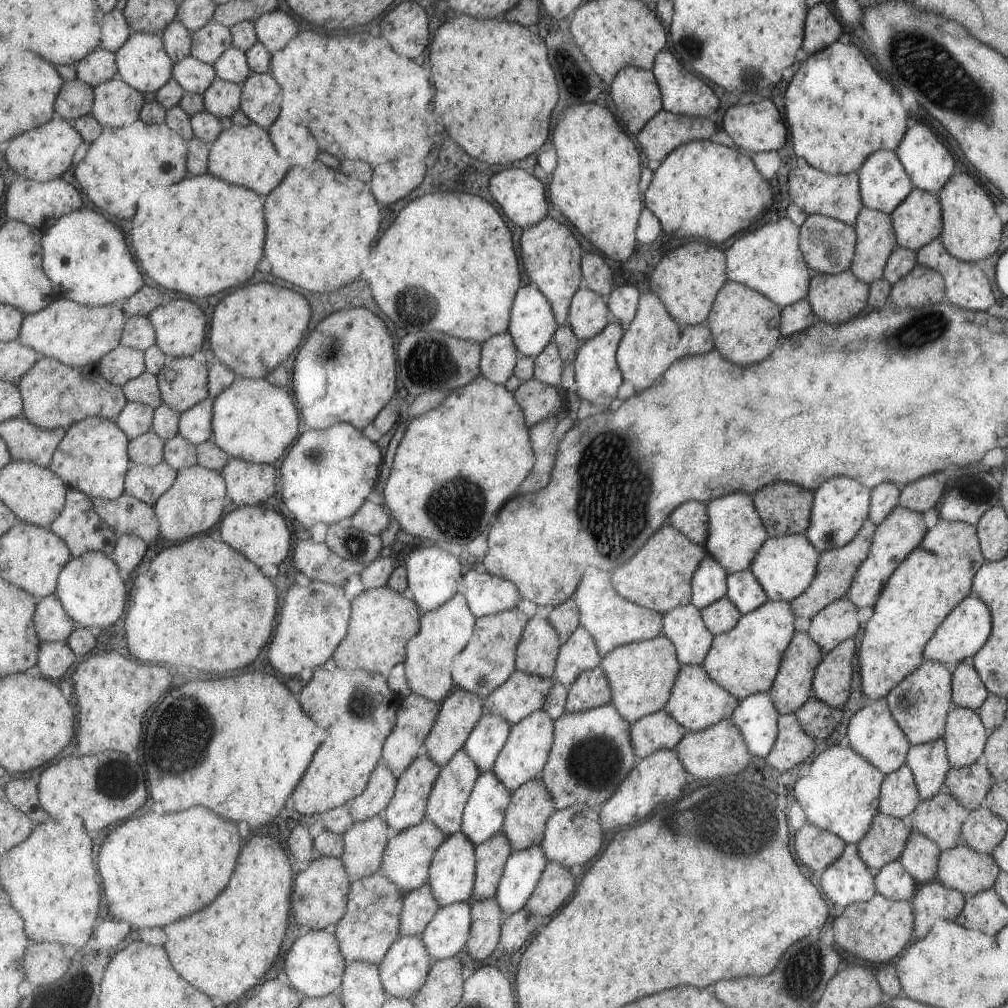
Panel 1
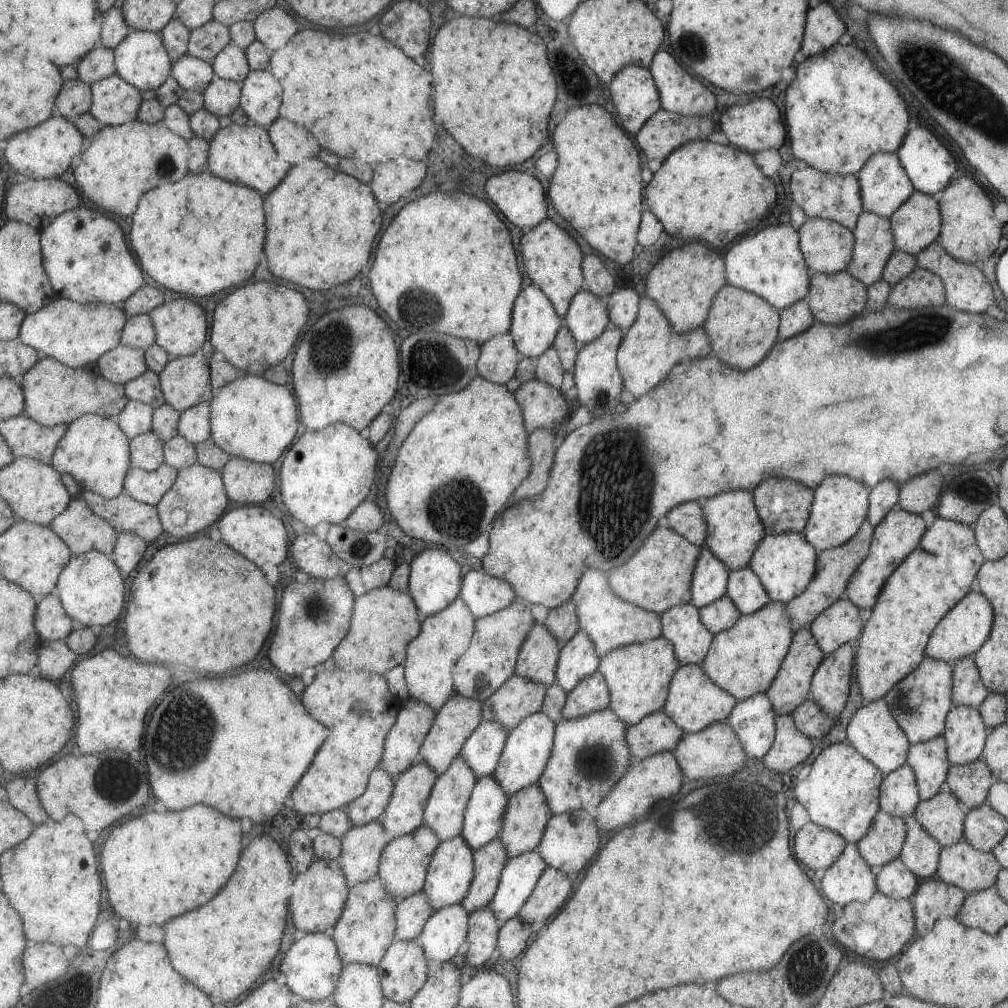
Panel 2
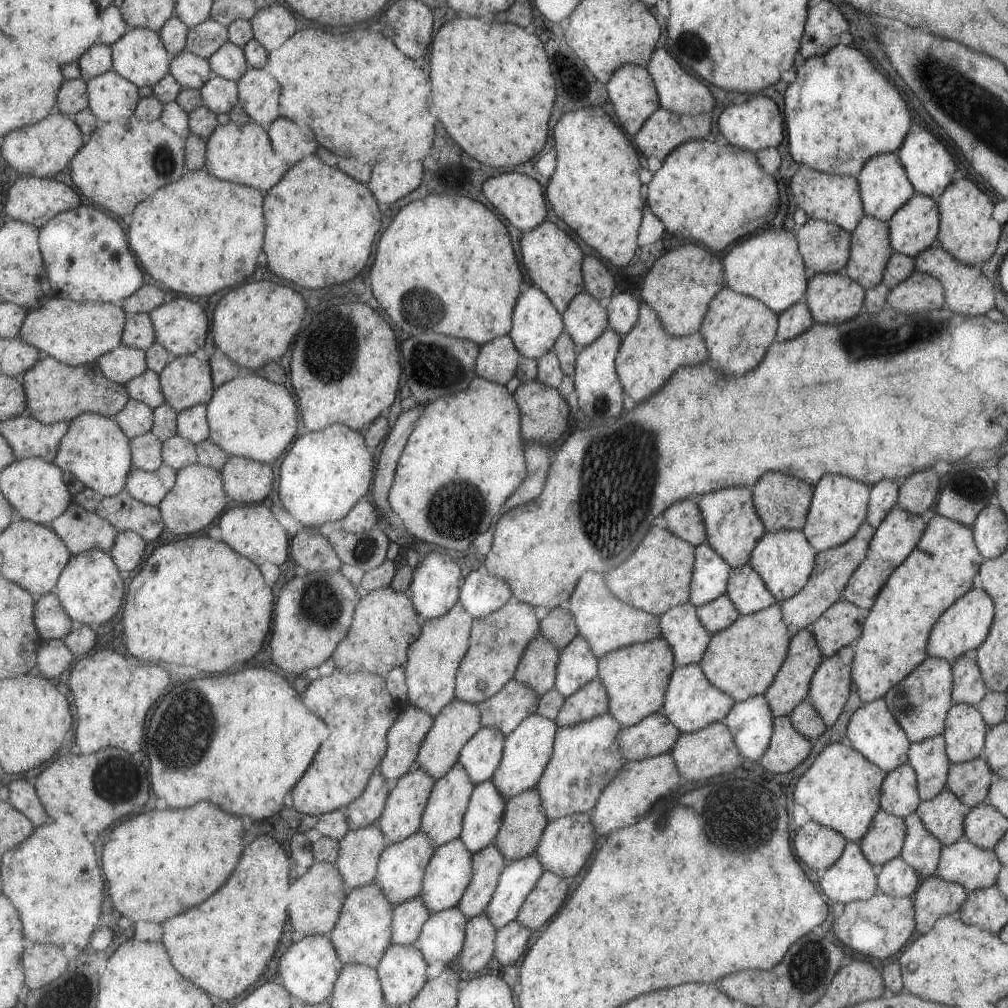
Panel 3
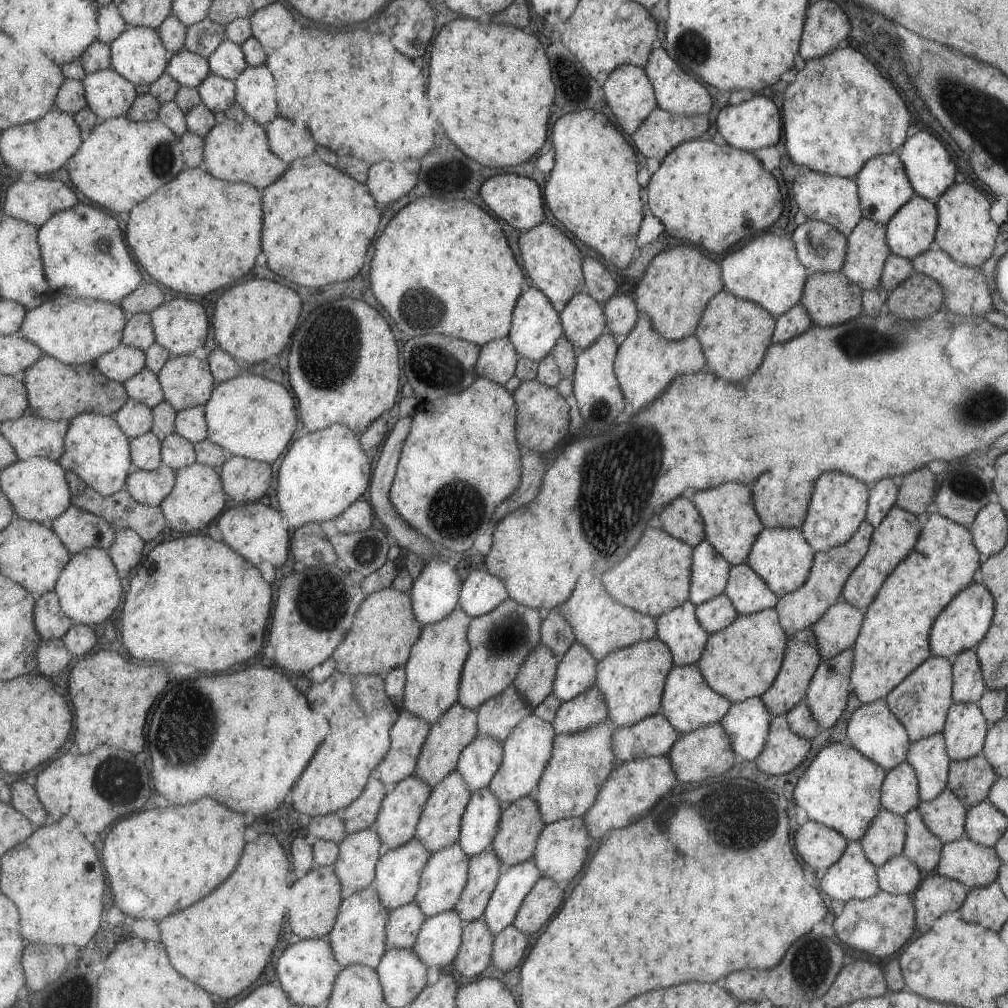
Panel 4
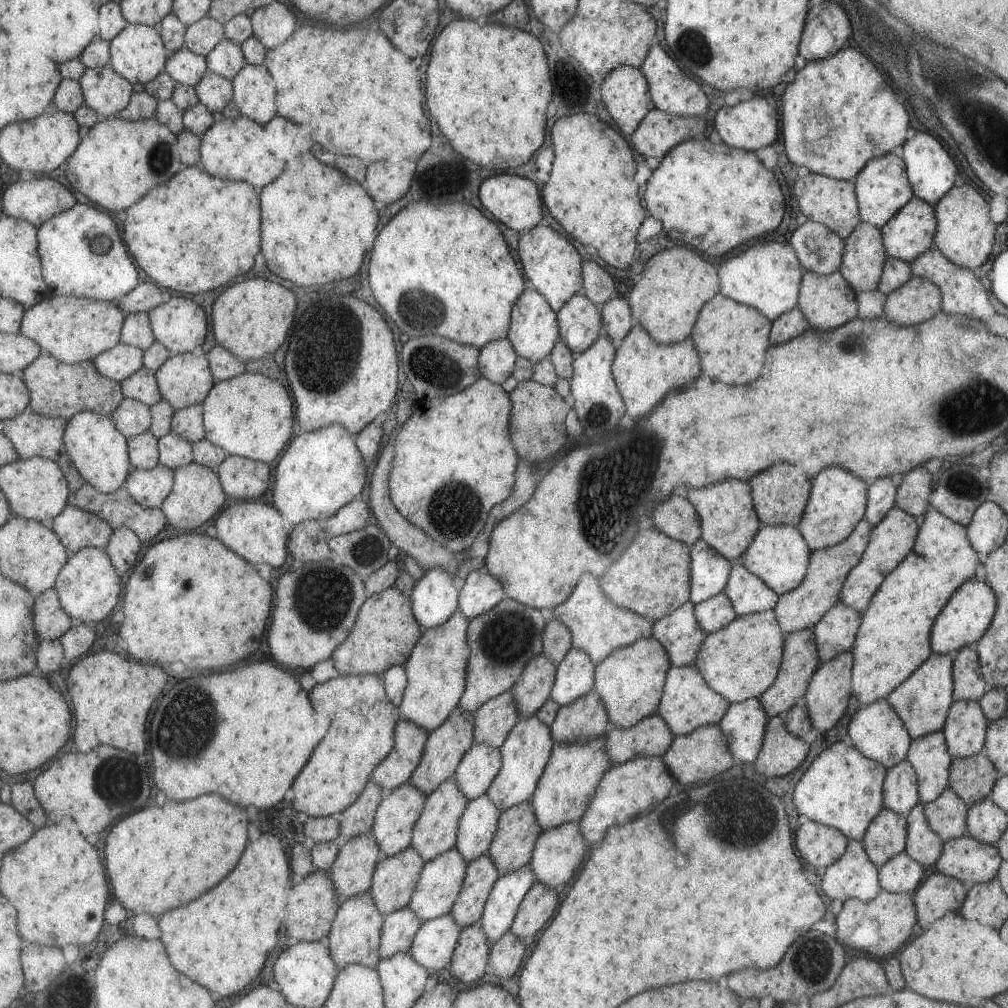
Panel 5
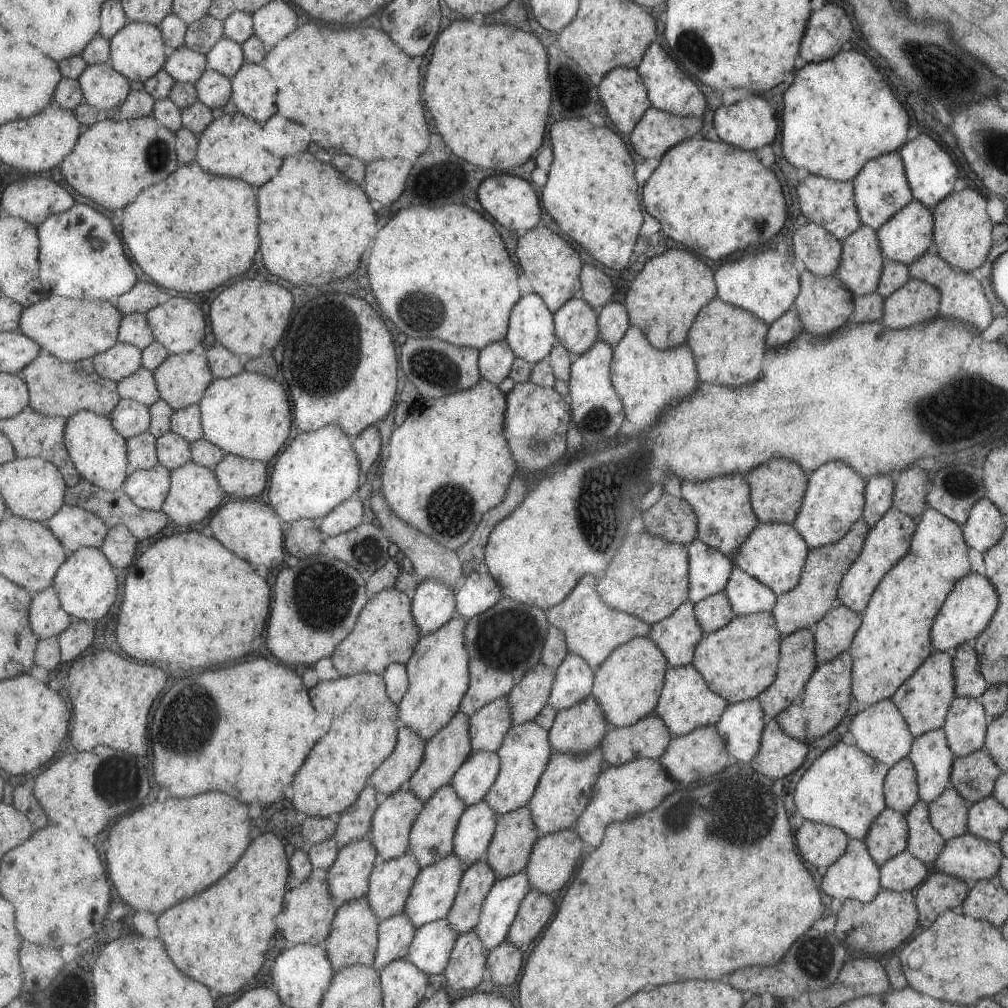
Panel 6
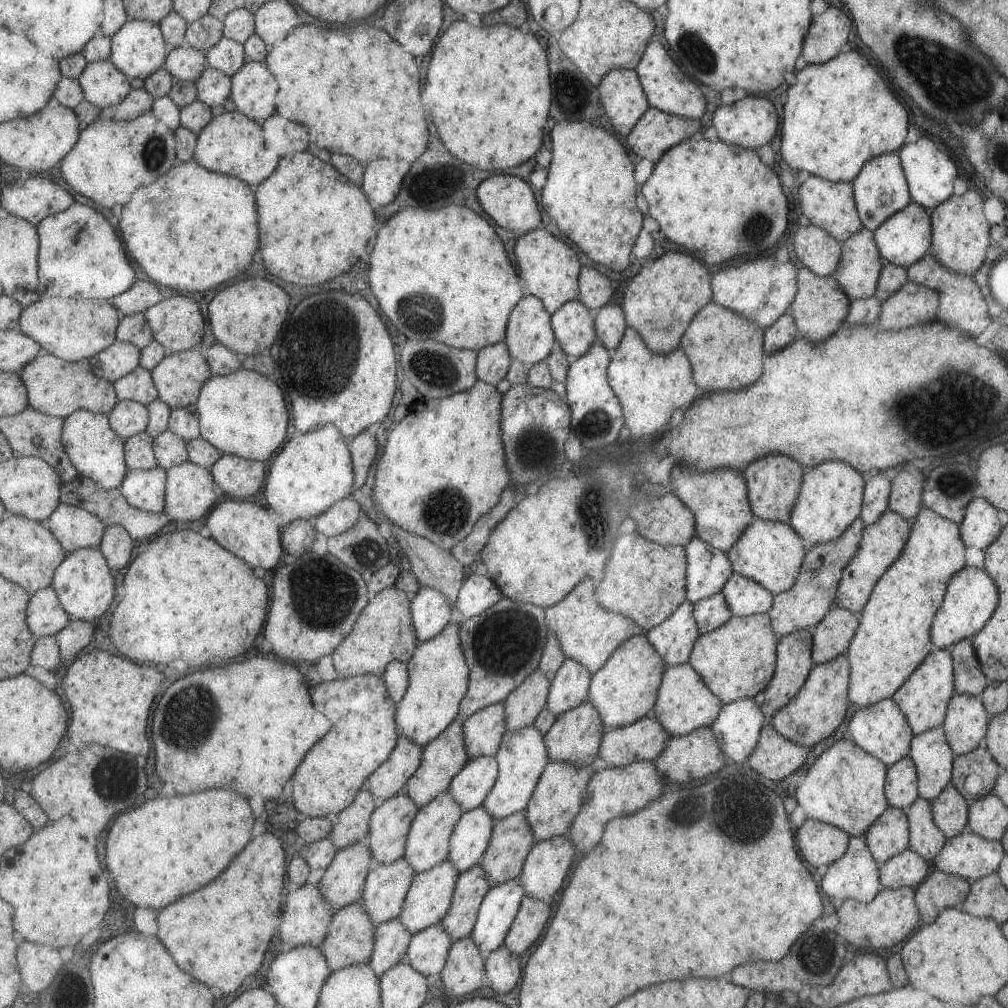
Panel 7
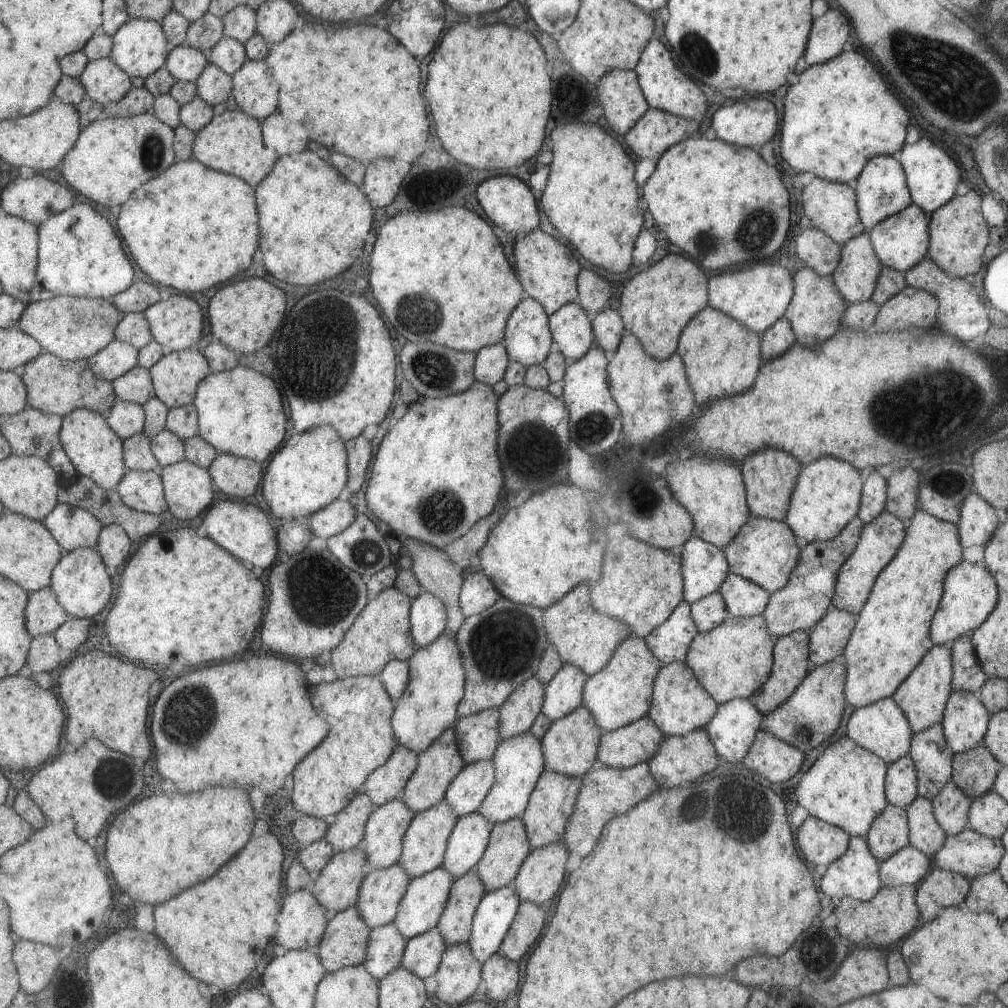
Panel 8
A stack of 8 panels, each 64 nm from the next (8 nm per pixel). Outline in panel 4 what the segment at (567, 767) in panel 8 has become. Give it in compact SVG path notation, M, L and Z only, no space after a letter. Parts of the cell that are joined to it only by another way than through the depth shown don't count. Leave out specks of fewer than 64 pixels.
M593 685L577 698L564 702L560 706L553 722L557 734L575 734L589 730L608 718L609 711L602 692Z

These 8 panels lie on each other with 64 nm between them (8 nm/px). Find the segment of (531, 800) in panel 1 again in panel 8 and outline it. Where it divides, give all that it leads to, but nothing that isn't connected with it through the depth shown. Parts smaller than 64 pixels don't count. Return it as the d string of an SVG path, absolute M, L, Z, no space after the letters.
M522 817L495 824L487 852L477 866L488 892L515 884L532 849Z

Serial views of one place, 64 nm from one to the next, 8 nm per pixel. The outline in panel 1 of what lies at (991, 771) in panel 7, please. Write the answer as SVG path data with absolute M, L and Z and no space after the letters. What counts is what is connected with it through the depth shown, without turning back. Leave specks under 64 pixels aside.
M975 762L962 769L950 768L944 780L944 791L969 812L983 805L987 791L995 783L985 764Z

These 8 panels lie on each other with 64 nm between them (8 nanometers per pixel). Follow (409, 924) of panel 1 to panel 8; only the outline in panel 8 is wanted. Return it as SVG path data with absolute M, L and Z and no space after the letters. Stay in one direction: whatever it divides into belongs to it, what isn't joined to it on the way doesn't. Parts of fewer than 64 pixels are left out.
M395 921L375 927L370 934L370 948L363 965L376 979L382 980L402 965L409 942Z

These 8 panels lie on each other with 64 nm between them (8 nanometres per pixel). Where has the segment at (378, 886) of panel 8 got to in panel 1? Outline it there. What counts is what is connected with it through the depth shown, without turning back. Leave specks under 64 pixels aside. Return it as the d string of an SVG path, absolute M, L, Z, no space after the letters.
M425 817L418 825L392 834L384 854L382 872L408 895L429 882L430 868L435 853L438 852L446 838L446 832L441 830L429 817Z

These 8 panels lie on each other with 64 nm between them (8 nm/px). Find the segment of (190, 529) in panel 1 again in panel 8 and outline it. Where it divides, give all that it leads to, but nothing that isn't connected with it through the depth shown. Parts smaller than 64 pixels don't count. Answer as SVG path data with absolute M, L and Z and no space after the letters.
M186 458L160 470L169 510L176 518L193 520L213 506L217 489L209 469Z

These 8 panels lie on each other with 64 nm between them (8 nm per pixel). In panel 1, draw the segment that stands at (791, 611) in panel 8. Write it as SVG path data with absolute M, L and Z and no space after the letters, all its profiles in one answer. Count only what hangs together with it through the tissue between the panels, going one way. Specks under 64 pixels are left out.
M867 517L861 525L861 528L857 531L857 534L847 544L844 544L838 549L831 549L819 553L816 573L811 584L801 594L798 594L790 600L793 614L796 617L802 616L810 619L824 606L846 595L847 589L852 581L853 573L867 556L875 527L876 524L873 524L869 520L869 517Z

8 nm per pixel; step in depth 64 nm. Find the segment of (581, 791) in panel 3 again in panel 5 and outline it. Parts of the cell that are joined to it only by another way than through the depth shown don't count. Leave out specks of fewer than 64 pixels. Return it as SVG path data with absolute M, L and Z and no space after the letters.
M605 735L589 738L587 742L577 744L554 744L554 753L551 761L539 782L538 789L533 798L533 808L542 826L542 830L559 828L569 822L577 822L582 818L594 799L598 783L602 781L603 774L613 765L607 756Z

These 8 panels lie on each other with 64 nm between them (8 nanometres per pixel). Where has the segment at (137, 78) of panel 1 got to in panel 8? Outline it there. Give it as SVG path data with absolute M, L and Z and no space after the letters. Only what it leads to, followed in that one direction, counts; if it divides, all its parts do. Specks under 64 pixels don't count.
M132 18L126 22L117 34L114 34L114 49L112 52L112 61L127 71L131 76L142 77L144 80L162 69L167 64L168 54L171 51L165 29L162 23L155 19Z

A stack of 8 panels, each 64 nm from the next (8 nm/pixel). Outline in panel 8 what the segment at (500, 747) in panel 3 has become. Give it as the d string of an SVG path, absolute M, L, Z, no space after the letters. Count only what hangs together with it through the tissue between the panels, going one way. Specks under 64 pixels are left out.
M494 759L467 763L446 792L446 799L462 817L479 811L498 780Z

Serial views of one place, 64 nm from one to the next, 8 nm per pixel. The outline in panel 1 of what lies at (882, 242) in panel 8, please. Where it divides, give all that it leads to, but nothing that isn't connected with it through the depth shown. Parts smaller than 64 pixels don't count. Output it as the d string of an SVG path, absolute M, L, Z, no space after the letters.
M913 187L888 215L898 246L915 252L939 237L942 231L938 198L917 187Z

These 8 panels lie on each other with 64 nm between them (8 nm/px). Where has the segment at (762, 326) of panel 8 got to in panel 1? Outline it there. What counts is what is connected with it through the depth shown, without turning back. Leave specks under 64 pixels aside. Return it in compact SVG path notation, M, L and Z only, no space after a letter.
M786 216L775 223L763 224L745 232L733 241L724 252L726 275L729 281L748 286L766 296L782 309L792 302L805 299L808 294L811 270L806 265L798 247L798 226Z

